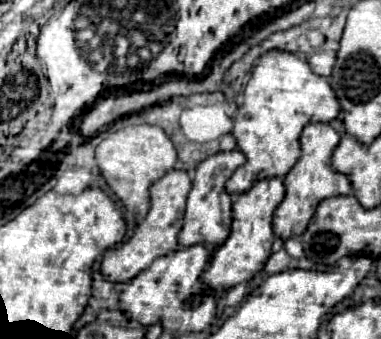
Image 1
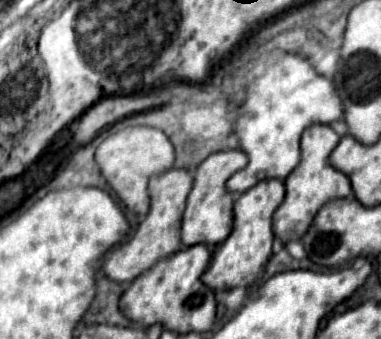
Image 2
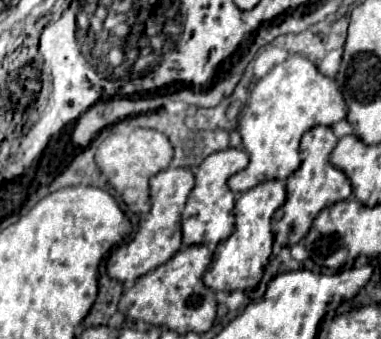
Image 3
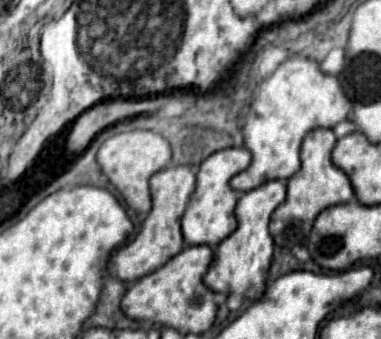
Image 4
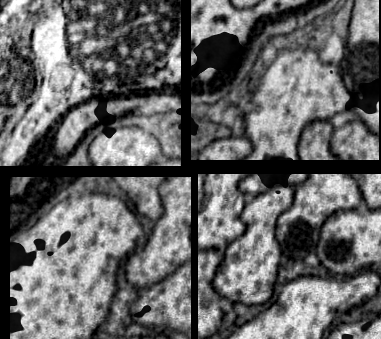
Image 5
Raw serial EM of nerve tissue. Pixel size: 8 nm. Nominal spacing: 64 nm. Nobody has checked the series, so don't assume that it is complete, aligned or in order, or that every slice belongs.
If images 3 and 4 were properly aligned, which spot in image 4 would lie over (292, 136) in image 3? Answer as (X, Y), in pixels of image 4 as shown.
(292, 136)

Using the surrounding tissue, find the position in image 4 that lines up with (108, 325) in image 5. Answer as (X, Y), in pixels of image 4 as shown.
(98, 318)

